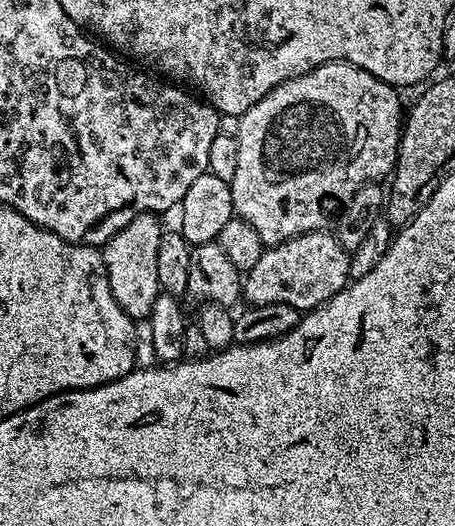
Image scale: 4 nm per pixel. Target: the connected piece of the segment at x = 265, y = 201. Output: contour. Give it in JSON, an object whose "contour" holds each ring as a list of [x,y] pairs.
{"contour":[[[326,62],[324,66],[313,68],[288,82],[282,82],[277,88],[273,88],[273,92],[269,92],[261,100],[257,100],[257,104],[253,104],[253,108],[238,115],[240,128],[237,135],[239,139],[237,172],[233,172],[231,199],[235,214],[241,220],[245,220],[245,224],[249,224],[253,228],[253,232],[257,232],[264,247],[276,246],[285,240],[308,234],[314,230],[330,231],[339,221],[339,214],[353,196],[353,192],[357,192],[357,188],[361,188],[367,182],[379,182],[386,179],[394,171],[399,151],[399,136],[403,133],[405,121],[405,106],[399,103],[399,94],[400,91],[396,87],[377,80],[369,72],[354,66],[352,62]]]}

